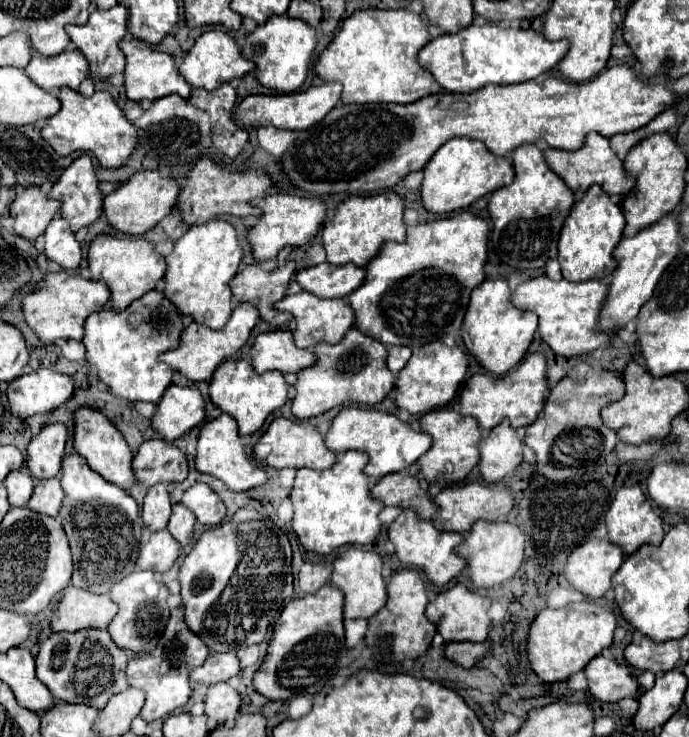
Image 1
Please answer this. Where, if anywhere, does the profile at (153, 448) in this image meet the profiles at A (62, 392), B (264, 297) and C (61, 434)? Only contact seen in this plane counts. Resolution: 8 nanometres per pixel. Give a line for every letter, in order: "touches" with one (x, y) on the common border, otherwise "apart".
A: apart
B: apart
C: apart

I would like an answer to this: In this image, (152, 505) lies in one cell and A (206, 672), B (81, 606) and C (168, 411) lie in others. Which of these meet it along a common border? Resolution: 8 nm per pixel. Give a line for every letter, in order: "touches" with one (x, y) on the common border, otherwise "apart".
A: apart
B: apart
C: apart

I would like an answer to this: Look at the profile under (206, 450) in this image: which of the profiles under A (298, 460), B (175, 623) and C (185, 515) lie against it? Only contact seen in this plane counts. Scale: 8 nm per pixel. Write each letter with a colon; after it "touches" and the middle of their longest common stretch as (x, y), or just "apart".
A: touches (256, 460)
B: apart
C: apart

